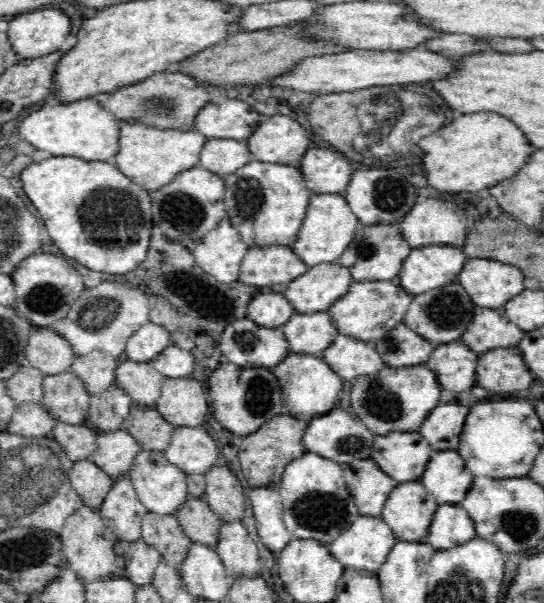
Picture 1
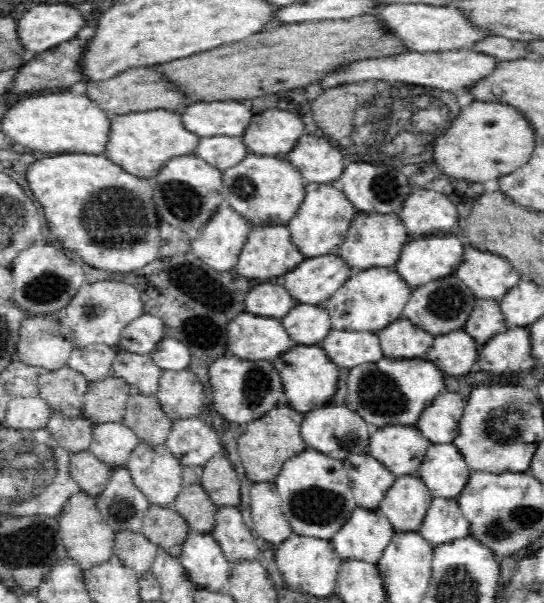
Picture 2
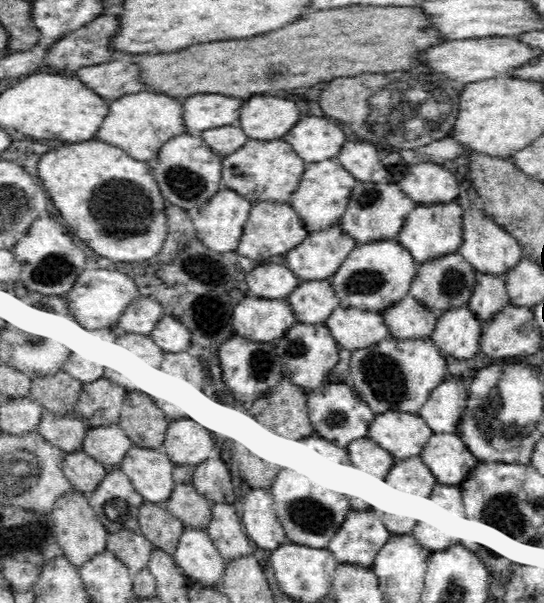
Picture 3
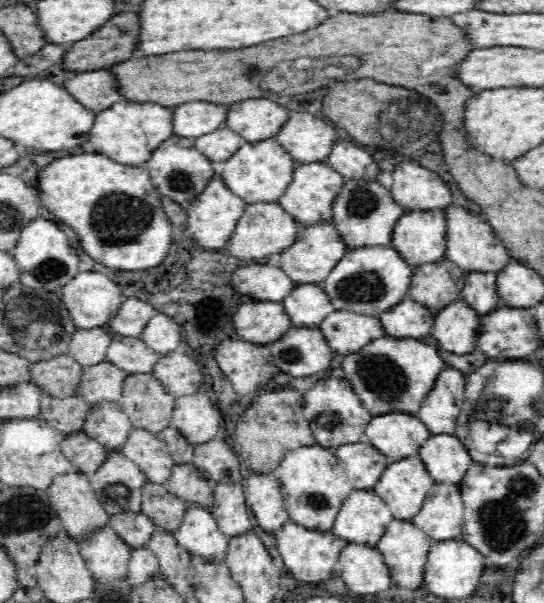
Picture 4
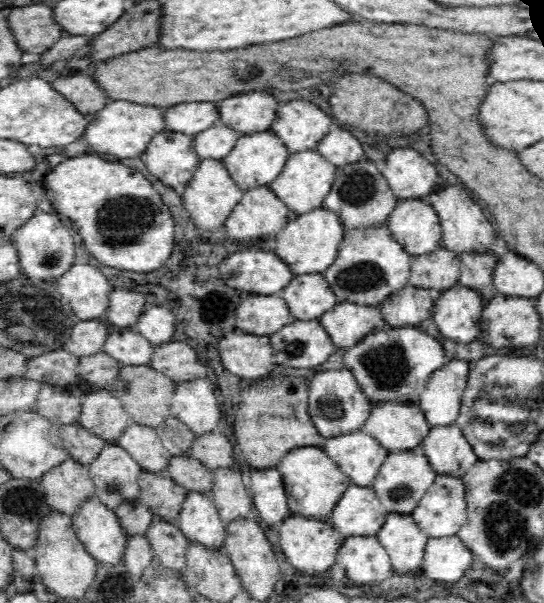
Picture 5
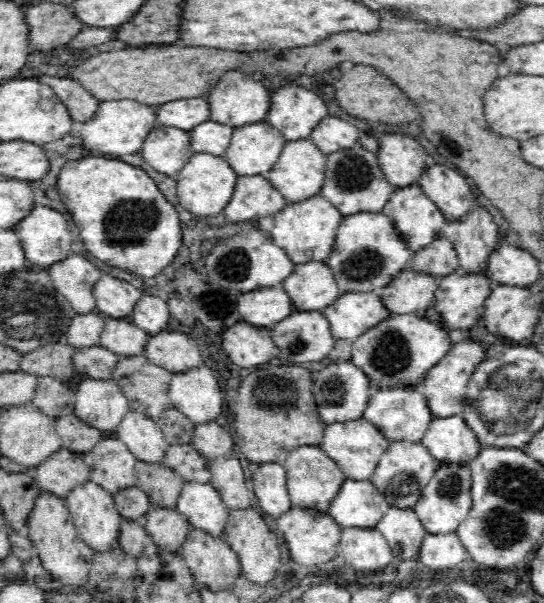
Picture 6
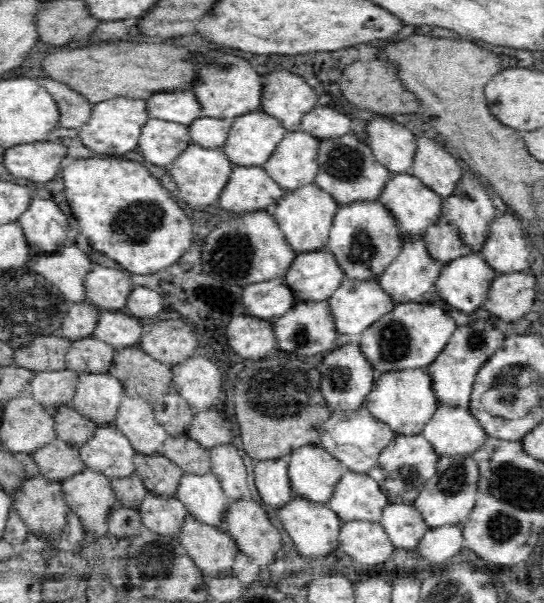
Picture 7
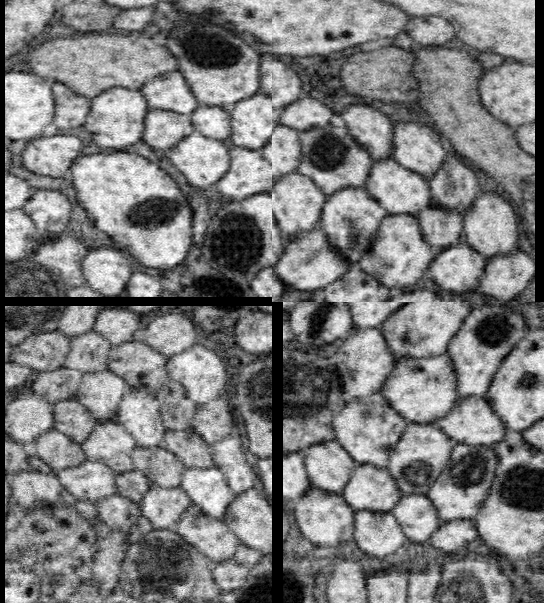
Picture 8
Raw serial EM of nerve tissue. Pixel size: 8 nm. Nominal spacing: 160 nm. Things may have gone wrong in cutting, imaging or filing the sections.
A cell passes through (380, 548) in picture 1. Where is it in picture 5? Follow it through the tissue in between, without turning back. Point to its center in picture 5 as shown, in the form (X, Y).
(359, 512)

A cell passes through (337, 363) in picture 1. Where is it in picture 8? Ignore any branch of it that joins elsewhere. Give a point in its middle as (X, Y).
(353, 299)

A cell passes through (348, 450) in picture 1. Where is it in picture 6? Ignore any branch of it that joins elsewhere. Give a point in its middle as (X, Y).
(342, 391)

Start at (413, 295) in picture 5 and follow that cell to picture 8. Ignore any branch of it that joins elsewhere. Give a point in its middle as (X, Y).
(399, 257)

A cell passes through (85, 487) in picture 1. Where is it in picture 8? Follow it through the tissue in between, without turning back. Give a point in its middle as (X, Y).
(70, 416)

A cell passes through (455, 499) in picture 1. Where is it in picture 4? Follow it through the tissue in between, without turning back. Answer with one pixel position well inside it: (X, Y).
(446, 458)

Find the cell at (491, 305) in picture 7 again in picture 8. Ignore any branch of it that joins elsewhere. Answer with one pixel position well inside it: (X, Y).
(504, 276)

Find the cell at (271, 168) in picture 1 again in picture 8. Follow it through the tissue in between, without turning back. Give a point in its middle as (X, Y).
(255, 118)

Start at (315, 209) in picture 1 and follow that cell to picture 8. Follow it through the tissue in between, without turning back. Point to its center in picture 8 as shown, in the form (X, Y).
(277, 155)

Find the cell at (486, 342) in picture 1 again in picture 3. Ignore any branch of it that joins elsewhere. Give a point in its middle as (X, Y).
(489, 293)

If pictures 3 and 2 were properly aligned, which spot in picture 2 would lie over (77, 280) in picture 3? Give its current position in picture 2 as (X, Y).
(73, 290)

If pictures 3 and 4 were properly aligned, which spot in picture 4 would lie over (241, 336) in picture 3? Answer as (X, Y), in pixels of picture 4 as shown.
(237, 347)

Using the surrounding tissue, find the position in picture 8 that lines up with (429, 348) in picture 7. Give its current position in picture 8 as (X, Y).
(440, 348)

